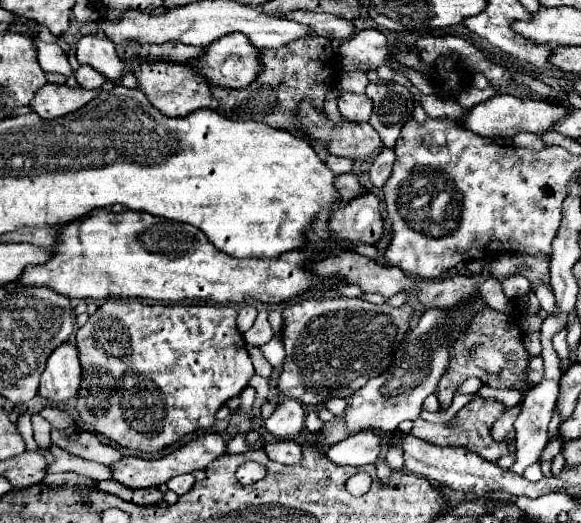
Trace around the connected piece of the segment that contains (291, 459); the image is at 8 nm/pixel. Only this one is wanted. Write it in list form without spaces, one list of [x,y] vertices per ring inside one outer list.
[[[269,441],[265,445],[265,453],[271,461],[283,463],[283,465],[299,465],[301,463],[301,447],[295,441]]]

